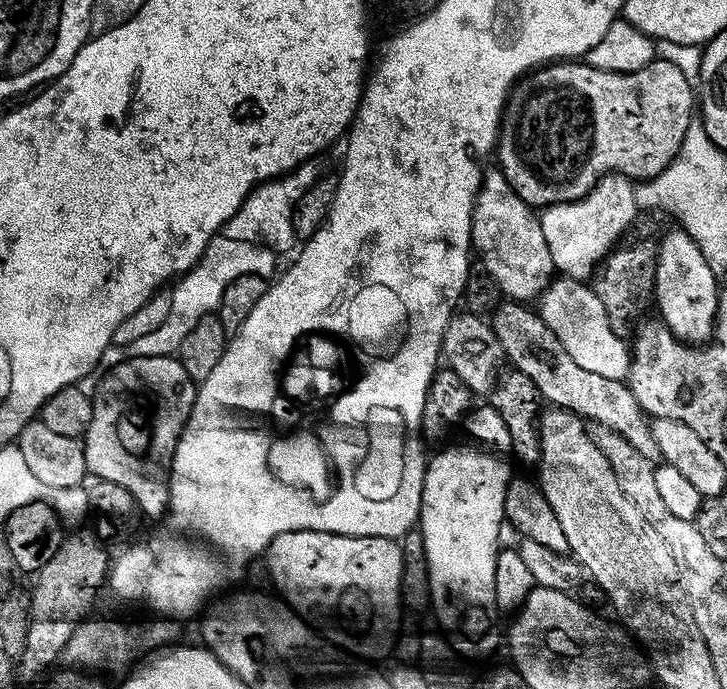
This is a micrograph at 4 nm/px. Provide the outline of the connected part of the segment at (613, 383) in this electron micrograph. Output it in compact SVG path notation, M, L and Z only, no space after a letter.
M505 299L491 313L490 323L498 342L502 342L507 363L515 371L526 374L526 378L538 386L541 397L549 405L574 412L593 425L608 427L646 458L653 462L659 461L661 454L649 417L641 412L638 398L634 398L627 383L614 378L602 378L602 374L594 374L591 370L582 370L582 366L578 366L578 362L566 354L566 346L558 342L558 334L546 326L539 311L532 309L531 312L528 308L531 307L527 303Z

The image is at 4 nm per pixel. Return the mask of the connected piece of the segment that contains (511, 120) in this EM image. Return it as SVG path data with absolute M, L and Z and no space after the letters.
M655 58L645 68L628 73L611 72L610 70L595 69L594 66L576 60L553 62L543 65L516 81L504 106L500 131L498 133L498 145L500 144L500 161L498 167L504 173L506 182L522 198L531 204L533 209L543 210L552 204L565 204L571 200L582 200L587 192L600 181L600 177L609 174L619 174L633 182L651 180L657 176L669 162L676 159L686 137L689 135L688 123L694 120L694 88L690 85L690 77L682 74L678 66L669 60Z

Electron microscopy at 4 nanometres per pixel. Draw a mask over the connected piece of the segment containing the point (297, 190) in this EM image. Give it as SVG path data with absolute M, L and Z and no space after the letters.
M313 158L307 164L299 164L288 175L275 180L266 180L253 188L251 194L242 202L240 209L224 223L222 235L226 238L235 238L237 242L264 244L277 254L290 251L292 244L297 243L292 226L292 211L298 198L302 198L302 194L306 194L311 184L320 179L322 175L320 162L319 159Z

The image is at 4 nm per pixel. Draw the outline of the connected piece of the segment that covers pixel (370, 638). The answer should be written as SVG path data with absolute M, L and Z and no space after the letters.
M318 530L283 532L268 543L266 563L271 587L277 588L275 591L284 603L315 625L337 649L353 652L348 653L353 657L380 656L393 651L398 639L396 623L402 613L400 579L404 565L403 547L393 537L343 536Z

